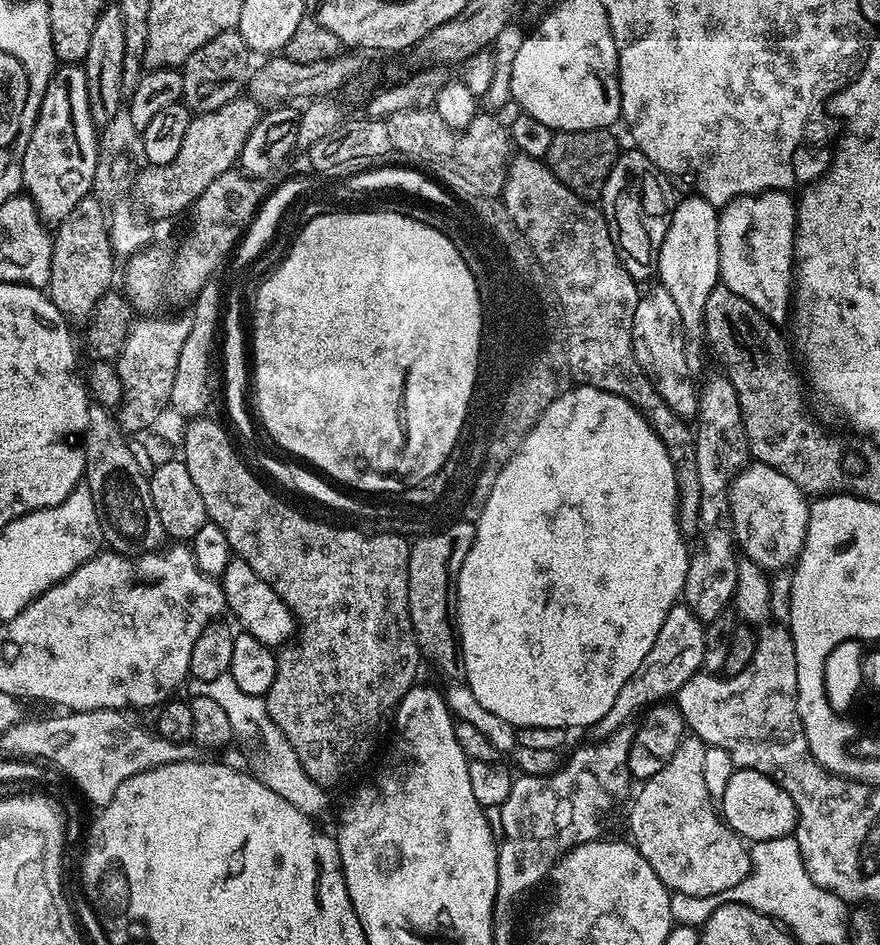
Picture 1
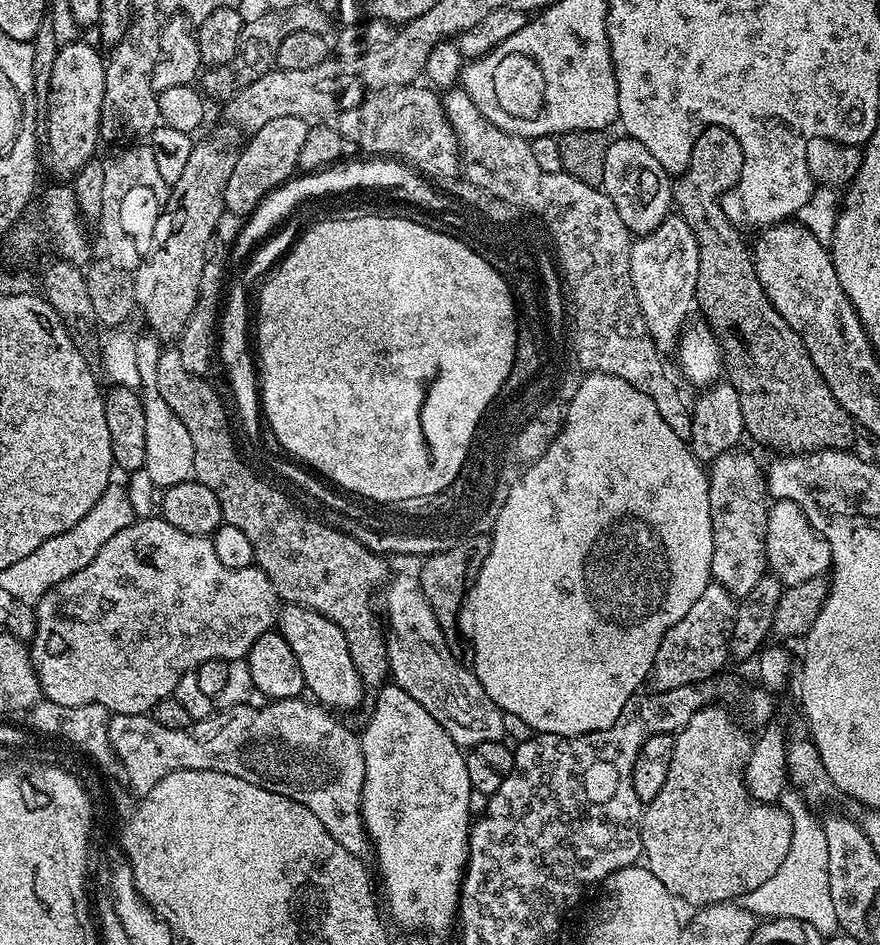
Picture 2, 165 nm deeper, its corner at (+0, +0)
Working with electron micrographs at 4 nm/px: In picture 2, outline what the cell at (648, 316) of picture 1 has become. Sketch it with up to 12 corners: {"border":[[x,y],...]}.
{"border":[[679,214],[632,241],[630,278],[661,354],[696,304],[700,247]]}

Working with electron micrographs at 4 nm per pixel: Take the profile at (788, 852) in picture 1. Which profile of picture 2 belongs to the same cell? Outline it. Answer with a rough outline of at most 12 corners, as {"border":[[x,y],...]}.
{"border":[[800,791],[778,804],[792,823],[774,878],[741,896],[757,918],[783,918],[800,878],[827,870],[826,834]]}

